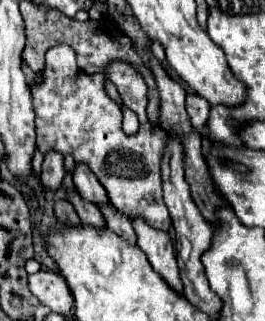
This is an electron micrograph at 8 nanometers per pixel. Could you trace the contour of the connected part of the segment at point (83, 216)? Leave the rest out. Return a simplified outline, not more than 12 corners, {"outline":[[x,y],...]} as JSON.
{"outline":[[68,194],[80,222],[92,228],[106,228],[106,220],[96,204]]}

